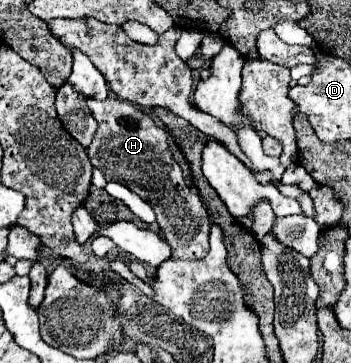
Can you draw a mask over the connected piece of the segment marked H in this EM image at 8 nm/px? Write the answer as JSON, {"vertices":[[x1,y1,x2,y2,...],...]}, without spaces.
{"vertices":[[107,97,103,101,87,99,87,105,97,121,97,133,87,147,91,165,103,171,107,181,125,185,153,207,157,223,165,241,171,245,175,259,203,259,209,251,211,219,197,189,189,189,183,181,183,171,169,151,169,133,165,133,151,115,143,113,129,101]]}

